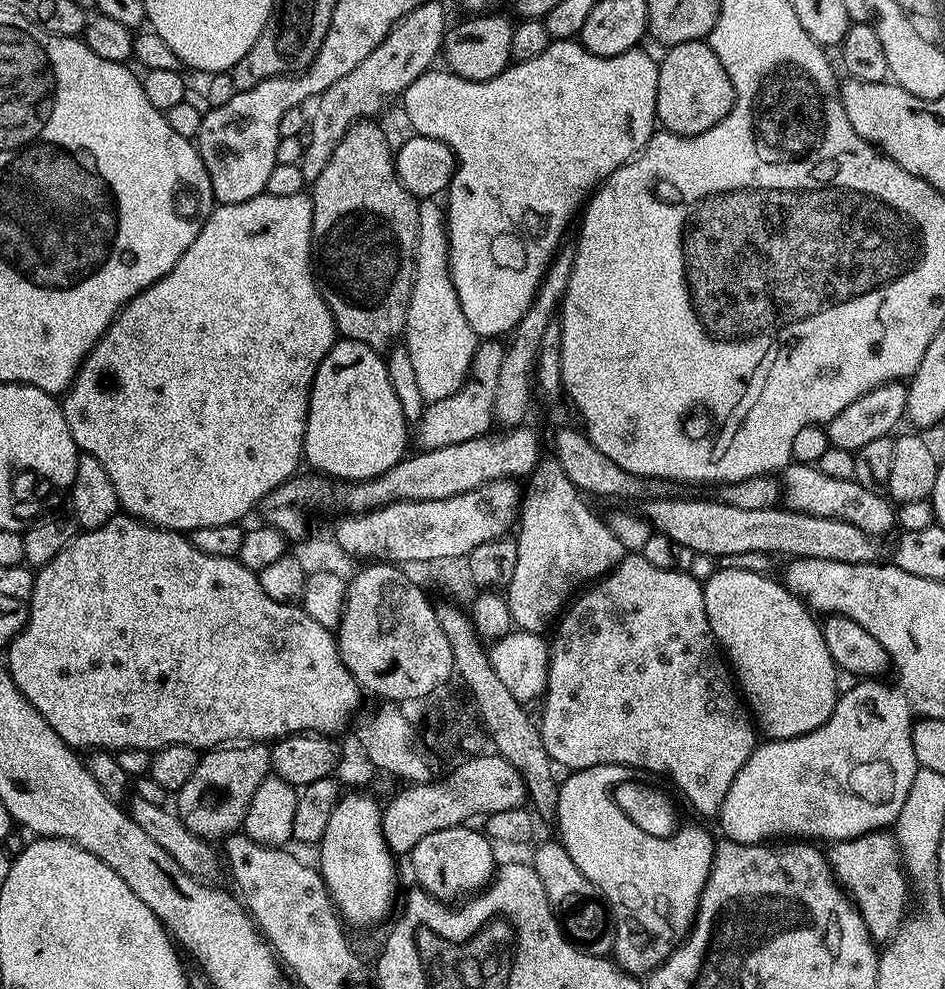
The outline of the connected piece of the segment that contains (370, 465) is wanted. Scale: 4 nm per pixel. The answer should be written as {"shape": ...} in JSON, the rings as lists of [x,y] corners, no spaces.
{"shape":[[[337,339],[331,350],[326,354],[326,358],[322,358],[322,362],[318,366],[316,377],[312,383],[312,393],[308,399],[308,421],[306,422],[306,434],[304,435],[303,459],[306,464],[312,467],[309,469],[315,470],[336,482],[372,480],[376,476],[386,474],[386,470],[390,470],[390,466],[394,466],[399,460],[405,459],[406,451],[404,452],[404,447],[407,446],[408,440],[410,444],[410,425],[404,419],[402,402],[398,402],[398,394],[394,394],[394,386],[390,386],[390,374],[388,373],[385,357],[377,349],[366,346],[357,340]]]}

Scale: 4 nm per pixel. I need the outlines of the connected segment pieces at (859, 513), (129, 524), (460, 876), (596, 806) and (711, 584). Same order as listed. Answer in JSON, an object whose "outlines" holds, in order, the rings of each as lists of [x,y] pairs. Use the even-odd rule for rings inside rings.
{"outlines":[[[[793,462],[783,469],[782,500],[794,512],[814,514],[818,518],[838,518],[842,522],[850,522],[850,526],[858,526],[858,530],[873,538],[881,538],[891,528],[897,527],[896,508],[887,495],[866,490],[866,486],[855,479],[830,478],[814,464]]],[[[127,514],[112,516],[110,522],[106,522],[100,528],[81,531],[56,557],[43,564],[36,572],[32,599],[28,604],[28,622],[24,625],[24,629],[12,639],[11,644],[8,645],[6,655],[8,655],[6,667],[16,684],[16,689],[35,706],[38,714],[42,714],[42,718],[46,718],[46,722],[50,722],[50,726],[58,734],[58,738],[65,740],[68,747],[73,750],[88,748],[87,750],[103,750],[115,754],[123,750],[123,748],[155,750],[165,748],[171,744],[185,744],[197,750],[211,750],[217,746],[227,745],[229,742],[275,742],[298,732],[337,734],[336,732],[342,731],[347,726],[348,719],[350,719],[350,724],[353,717],[361,711],[360,696],[362,697],[362,689],[350,674],[350,670],[346,670],[346,666],[340,657],[340,649],[336,647],[335,635],[326,626],[318,626],[318,622],[314,622],[314,618],[310,618],[310,614],[306,614],[303,607],[274,602],[274,598],[270,598],[270,594],[266,594],[262,590],[259,575],[251,572],[246,566],[242,566],[239,560],[235,558],[214,558],[214,554],[202,554],[202,550],[195,548],[191,539],[185,533],[169,532],[167,528],[158,528],[151,524],[145,524],[144,521],[137,520],[136,517]]],[[[461,826],[450,830],[434,830],[434,834],[426,834],[418,846],[410,854],[412,860],[412,872],[416,875],[416,880],[423,891],[430,893],[438,900],[445,902],[456,902],[461,898],[467,898],[485,888],[492,883],[493,875],[498,867],[496,856],[492,853],[494,849],[493,841],[484,835],[483,831],[472,829],[472,826]]],[[[595,764],[589,768],[576,768],[568,777],[559,781],[558,810],[556,820],[560,824],[562,843],[566,854],[574,858],[574,866],[594,882],[594,886],[603,896],[609,909],[620,908],[620,914],[632,916],[634,922],[642,930],[650,934],[654,940],[652,956],[662,956],[670,946],[678,948],[684,937],[692,931],[692,922],[696,919],[696,907],[700,905],[700,895],[708,881],[712,869],[714,855],[714,839],[703,828],[696,824],[698,817],[692,811],[687,800],[679,792],[673,790],[667,783],[656,778],[648,778],[640,788],[640,824],[631,820],[620,809],[616,801],[616,787],[638,776],[637,769],[629,768],[627,764]],[[660,828],[680,828],[673,836],[659,836]]],[[[739,566],[718,569],[709,580],[705,579],[703,581],[706,618],[710,622],[712,636],[716,639],[717,645],[722,649],[731,671],[738,677],[739,691],[742,693],[751,715],[758,721],[759,731],[770,740],[798,738],[802,734],[810,734],[810,730],[818,730],[818,726],[822,726],[826,722],[826,718],[830,718],[830,714],[836,708],[836,701],[838,699],[838,691],[836,692],[836,676],[838,677],[838,669],[834,658],[830,658],[830,650],[826,650],[826,638],[824,637],[821,621],[819,619],[817,621],[815,620],[817,617],[810,611],[807,603],[801,600],[799,596],[795,596],[794,593],[790,591],[787,584],[781,582],[779,579],[776,579],[777,581],[771,580],[770,577],[763,576],[764,574],[765,573],[760,570],[742,568]]]]}

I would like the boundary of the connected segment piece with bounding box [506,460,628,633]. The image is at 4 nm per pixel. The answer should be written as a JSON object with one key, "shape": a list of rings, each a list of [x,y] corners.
{"shape":[[[555,460],[541,461],[536,471],[528,478],[528,483],[530,484],[528,488],[525,487],[518,509],[520,530],[515,537],[518,546],[517,565],[514,566],[510,583],[506,585],[506,595],[513,625],[519,631],[543,633],[544,628],[561,615],[563,608],[578,589],[611,572],[624,560],[628,549],[614,534],[609,523],[588,508],[584,502],[585,497],[573,486]]]}

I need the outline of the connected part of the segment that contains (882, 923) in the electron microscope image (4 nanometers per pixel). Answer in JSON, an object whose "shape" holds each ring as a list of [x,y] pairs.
{"shape":[[[881,830],[862,834],[853,840],[838,840],[827,849],[828,864],[836,875],[836,882],[856,905],[873,941],[891,941],[906,919],[910,881],[906,875],[904,858],[891,831]]]}

